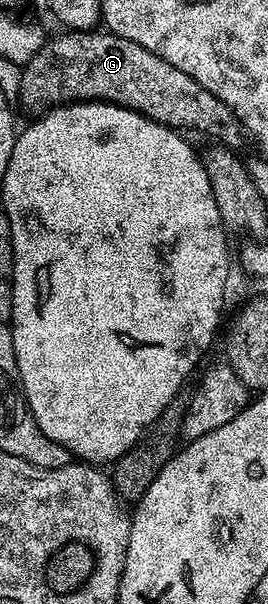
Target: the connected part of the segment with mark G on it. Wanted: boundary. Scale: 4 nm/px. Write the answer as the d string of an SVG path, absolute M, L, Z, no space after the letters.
M63 31L60 37L44 40L41 51L37 51L37 55L33 55L33 59L29 59L27 64L22 66L19 77L19 101L25 108L31 112L31 115L42 115L48 109L58 109L60 105L70 105L76 101L108 101L110 105L120 105L126 109L137 111L141 115L145 115L149 119L153 119L162 125L168 125L176 131L188 131L187 129L196 129L199 133L204 133L207 137L212 137L212 142L218 143L220 146L226 147L232 151L239 151L245 142L245 134L243 125L233 115L233 111L225 103L221 103L221 99L217 99L217 95L213 95L209 91L205 91L196 81L185 71L177 71L177 67L173 67L173 63L165 63L165 59L161 59L157 55L153 55L149 51L145 51L145 47L141 47L137 43L133 43L124 37L118 37L116 33L110 31Z

